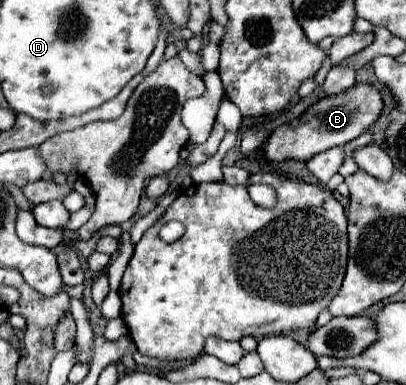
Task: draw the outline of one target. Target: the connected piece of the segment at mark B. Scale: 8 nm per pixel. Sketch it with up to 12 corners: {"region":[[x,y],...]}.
{"region":[[373,85],[321,99],[263,153],[307,161],[359,137],[383,109]]}

